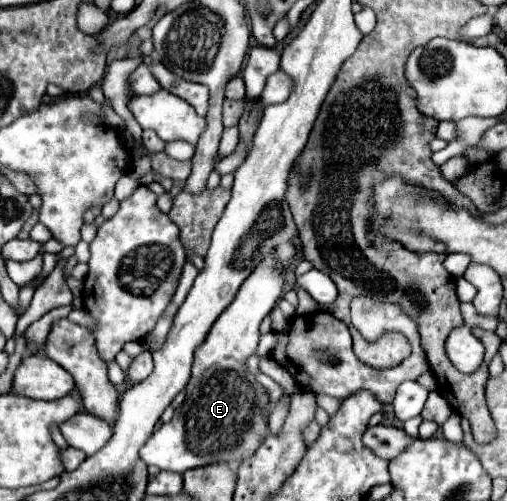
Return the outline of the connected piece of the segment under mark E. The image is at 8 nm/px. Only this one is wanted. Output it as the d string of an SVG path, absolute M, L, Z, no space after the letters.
M275 252L265 258L239 288L235 300L211 326L205 342L195 350L193 374L185 388L185 402L171 422L159 426L141 448L141 458L161 470L185 472L217 462L243 462L261 446L267 428L267 390L247 370L247 358L257 352L259 324L281 296L283 270L275 264Z

